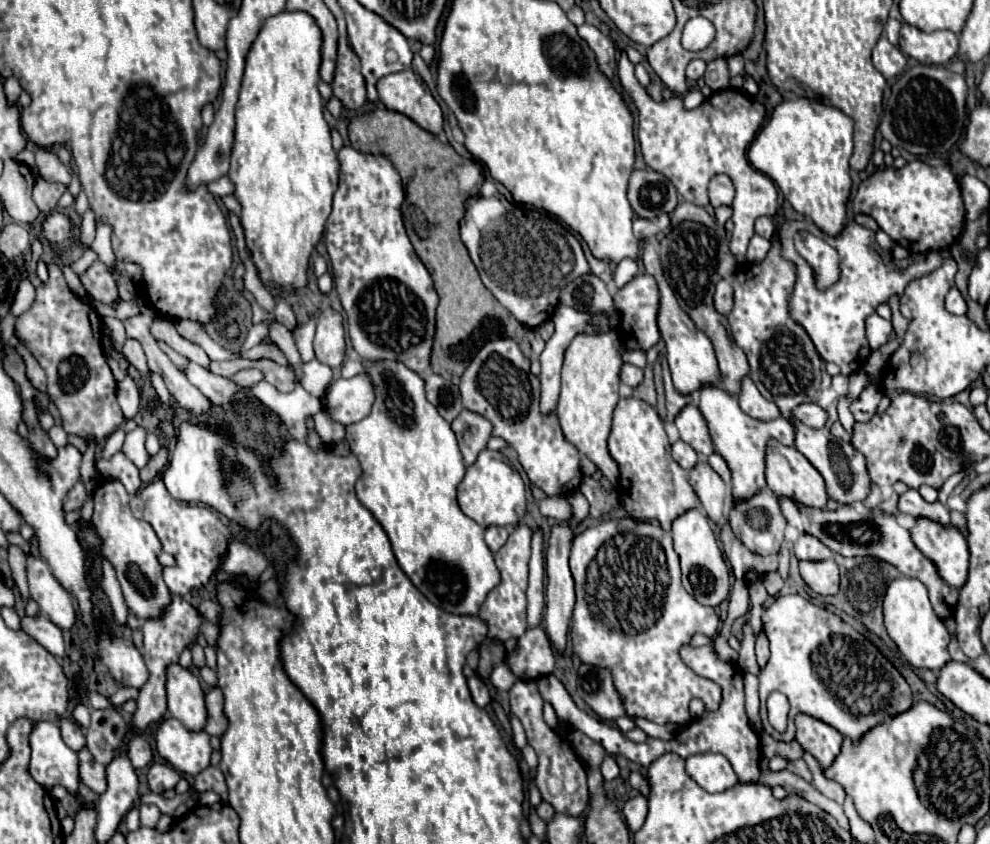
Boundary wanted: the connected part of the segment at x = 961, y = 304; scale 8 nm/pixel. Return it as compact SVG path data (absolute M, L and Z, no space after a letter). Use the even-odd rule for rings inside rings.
M953 286L953 288L947 292L947 296L945 296L945 308L947 308L947 312L957 314L957 316L961 316L961 314L967 312L967 304L965 304L963 296L959 294L959 290L957 290L955 286Z

